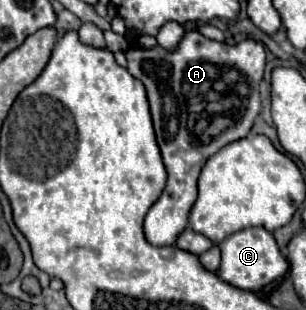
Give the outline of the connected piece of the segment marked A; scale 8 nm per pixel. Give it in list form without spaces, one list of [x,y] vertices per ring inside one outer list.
[[[187,31],[181,37],[175,51],[165,51],[161,45],[155,45],[155,47],[137,47],[135,45],[125,51],[125,57],[127,57],[129,73],[145,85],[147,99],[151,105],[157,143],[159,143],[159,149],[163,155],[163,163],[167,167],[167,175],[169,175],[165,191],[151,205],[151,209],[145,217],[145,237],[153,245],[173,245],[177,235],[187,225],[189,209],[193,207],[193,203],[197,199],[197,179],[199,179],[199,173],[201,173],[207,157],[213,155],[215,151],[219,151],[221,147],[225,147],[227,143],[243,139],[251,131],[253,121],[261,111],[259,83],[263,79],[267,53],[265,53],[263,43],[259,43],[255,39],[245,39],[237,45],[227,45],[227,43],[207,39],[197,31]]]

